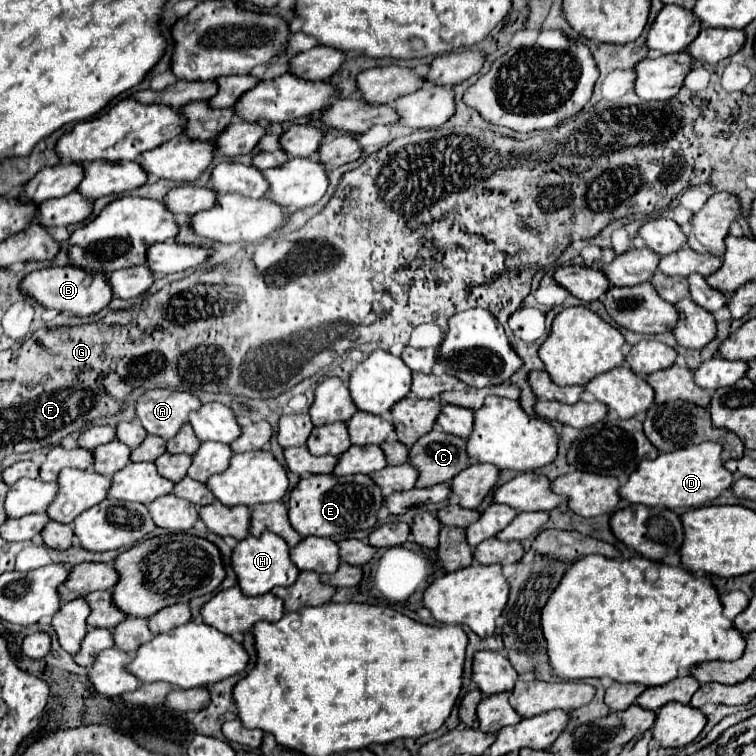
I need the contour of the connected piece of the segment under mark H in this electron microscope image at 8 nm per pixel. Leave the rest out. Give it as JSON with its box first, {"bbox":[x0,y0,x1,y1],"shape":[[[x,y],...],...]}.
{"bbox":[231,532,301,596],"shape":[[[265,532],[257,538],[249,536],[249,538],[241,540],[237,544],[237,548],[233,550],[231,560],[233,560],[235,574],[239,578],[239,588],[247,596],[267,594],[275,586],[291,586],[297,580],[297,574],[301,572],[301,570],[297,570],[297,566],[293,566],[291,558],[289,558],[287,542],[283,542],[281,536],[277,536],[273,532]]]}

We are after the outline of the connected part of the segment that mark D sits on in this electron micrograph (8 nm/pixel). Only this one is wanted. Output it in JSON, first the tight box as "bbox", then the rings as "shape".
{"bbox":[621,442,735,508],"shape":[[[701,442],[697,446],[681,448],[675,452],[659,454],[655,460],[645,460],[639,464],[639,468],[629,476],[627,484],[621,486],[621,498],[629,504],[645,504],[645,506],[665,506],[665,508],[699,508],[707,502],[713,502],[719,498],[719,494],[733,486],[735,478],[729,470],[723,466],[723,448],[719,442]]]}

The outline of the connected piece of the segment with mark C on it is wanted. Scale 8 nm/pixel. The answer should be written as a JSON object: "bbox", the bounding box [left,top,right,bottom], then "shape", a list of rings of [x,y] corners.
{"bbox":[409,430,471,488],"shape":[[[431,430],[409,448],[409,462],[419,468],[417,488],[435,486],[453,480],[471,462],[465,456],[465,438]]]}

